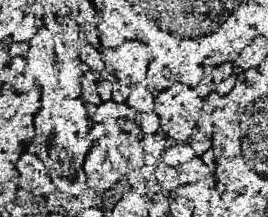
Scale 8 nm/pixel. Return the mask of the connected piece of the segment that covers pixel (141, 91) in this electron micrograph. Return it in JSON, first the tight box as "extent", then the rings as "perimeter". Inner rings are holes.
{"extent":[127,85,155,113],"perimeter":[[[135,85],[127,97],[127,105],[139,113],[153,109],[153,101],[155,101],[155,95],[147,85]]]}

